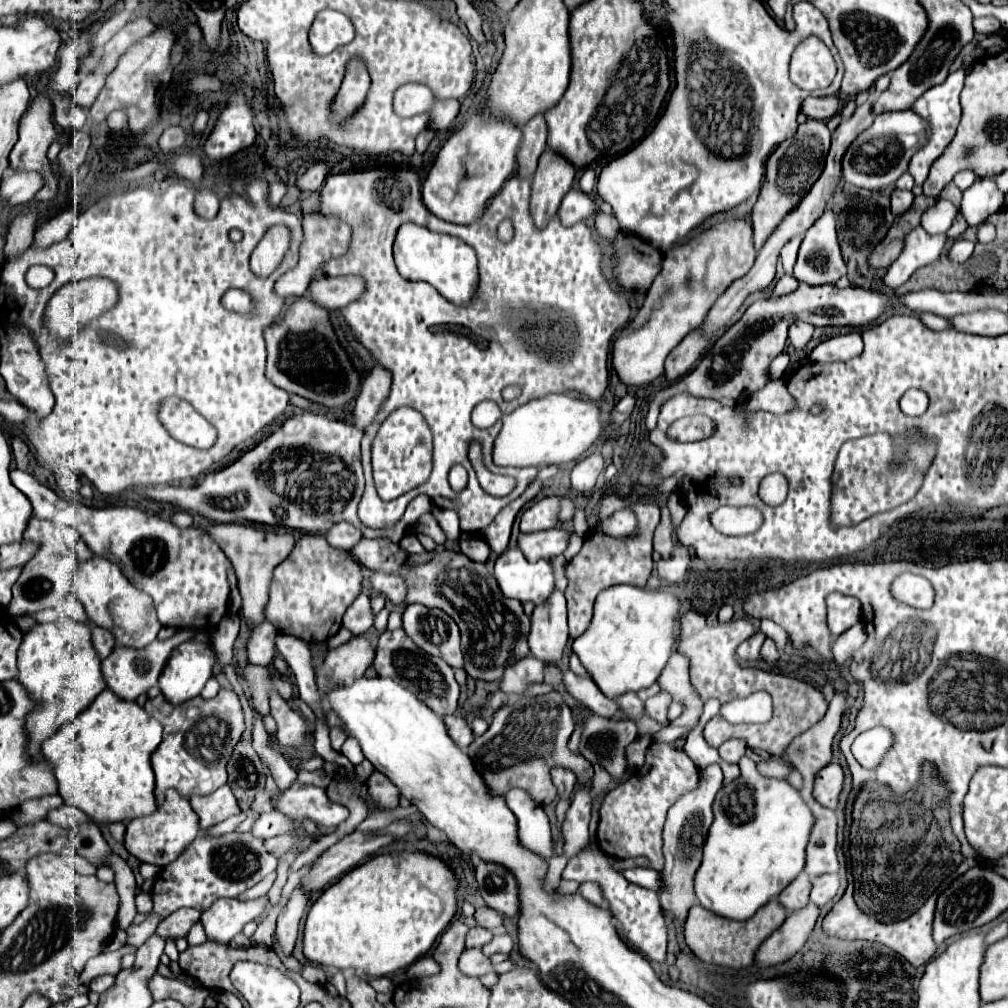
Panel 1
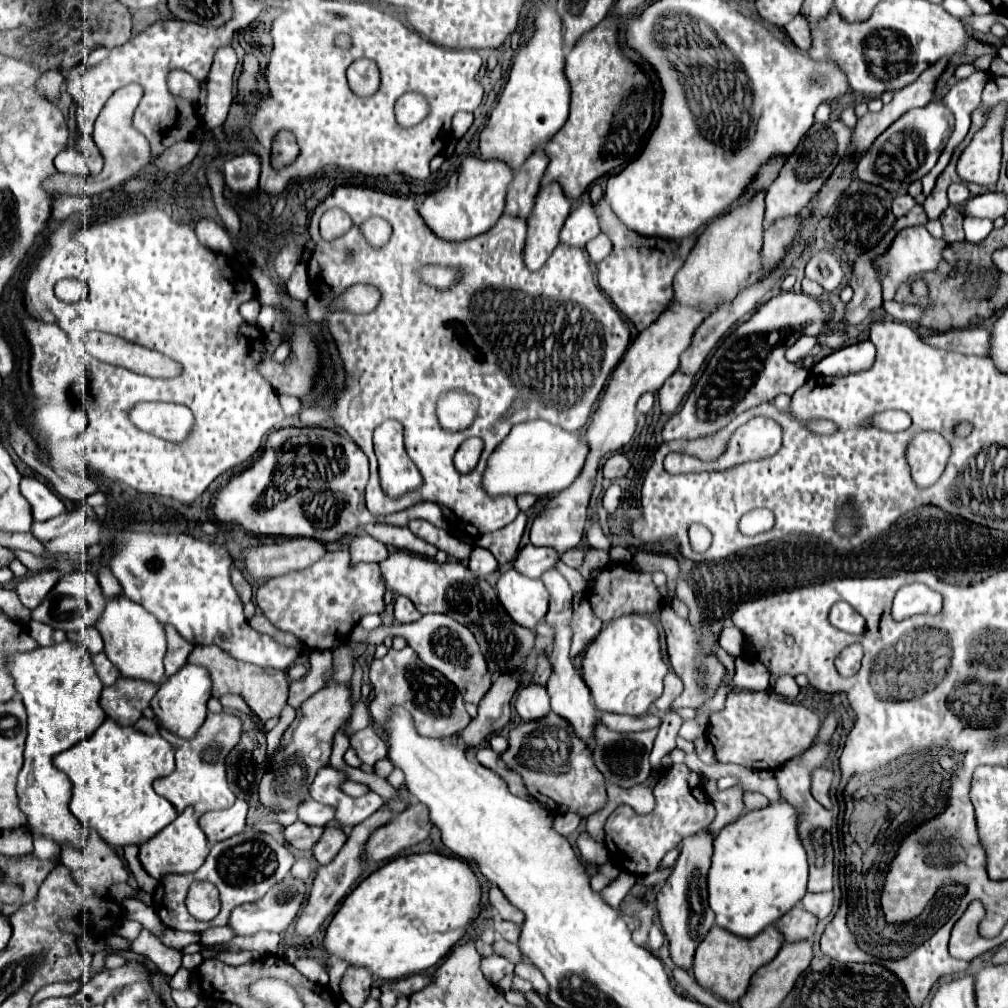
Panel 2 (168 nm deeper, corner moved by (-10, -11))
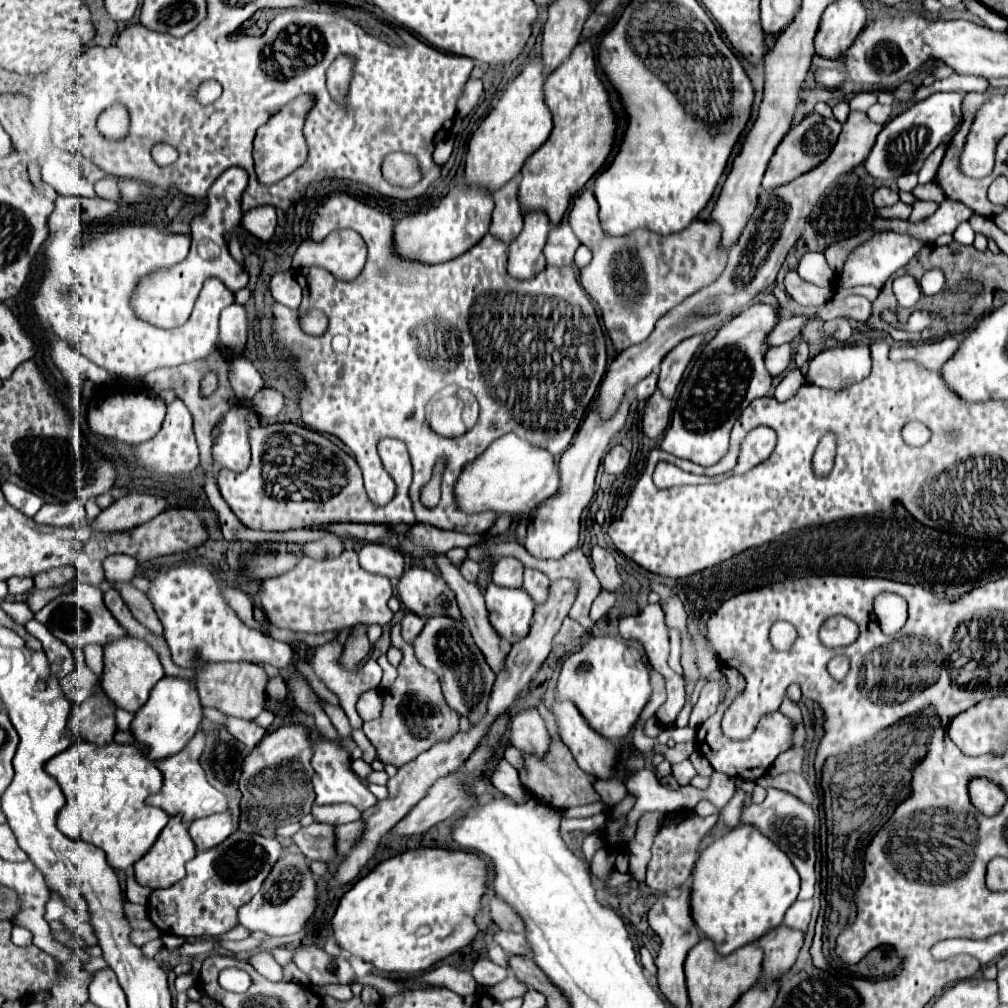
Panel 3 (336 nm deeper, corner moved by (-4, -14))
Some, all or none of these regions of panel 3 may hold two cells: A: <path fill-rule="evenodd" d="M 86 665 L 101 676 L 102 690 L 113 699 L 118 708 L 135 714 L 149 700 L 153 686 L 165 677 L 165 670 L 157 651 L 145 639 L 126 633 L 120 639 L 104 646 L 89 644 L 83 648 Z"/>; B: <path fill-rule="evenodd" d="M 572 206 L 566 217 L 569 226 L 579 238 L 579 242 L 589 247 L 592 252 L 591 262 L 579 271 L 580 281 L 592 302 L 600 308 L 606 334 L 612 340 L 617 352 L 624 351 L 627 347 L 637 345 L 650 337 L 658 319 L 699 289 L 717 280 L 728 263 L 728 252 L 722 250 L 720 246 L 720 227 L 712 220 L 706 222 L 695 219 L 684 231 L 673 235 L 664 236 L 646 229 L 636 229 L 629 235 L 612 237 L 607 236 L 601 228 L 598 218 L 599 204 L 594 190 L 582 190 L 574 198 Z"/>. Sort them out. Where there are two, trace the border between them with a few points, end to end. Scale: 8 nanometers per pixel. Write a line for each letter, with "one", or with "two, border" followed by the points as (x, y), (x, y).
A: two, border (103, 646), (103, 668), (101, 674)
B: one

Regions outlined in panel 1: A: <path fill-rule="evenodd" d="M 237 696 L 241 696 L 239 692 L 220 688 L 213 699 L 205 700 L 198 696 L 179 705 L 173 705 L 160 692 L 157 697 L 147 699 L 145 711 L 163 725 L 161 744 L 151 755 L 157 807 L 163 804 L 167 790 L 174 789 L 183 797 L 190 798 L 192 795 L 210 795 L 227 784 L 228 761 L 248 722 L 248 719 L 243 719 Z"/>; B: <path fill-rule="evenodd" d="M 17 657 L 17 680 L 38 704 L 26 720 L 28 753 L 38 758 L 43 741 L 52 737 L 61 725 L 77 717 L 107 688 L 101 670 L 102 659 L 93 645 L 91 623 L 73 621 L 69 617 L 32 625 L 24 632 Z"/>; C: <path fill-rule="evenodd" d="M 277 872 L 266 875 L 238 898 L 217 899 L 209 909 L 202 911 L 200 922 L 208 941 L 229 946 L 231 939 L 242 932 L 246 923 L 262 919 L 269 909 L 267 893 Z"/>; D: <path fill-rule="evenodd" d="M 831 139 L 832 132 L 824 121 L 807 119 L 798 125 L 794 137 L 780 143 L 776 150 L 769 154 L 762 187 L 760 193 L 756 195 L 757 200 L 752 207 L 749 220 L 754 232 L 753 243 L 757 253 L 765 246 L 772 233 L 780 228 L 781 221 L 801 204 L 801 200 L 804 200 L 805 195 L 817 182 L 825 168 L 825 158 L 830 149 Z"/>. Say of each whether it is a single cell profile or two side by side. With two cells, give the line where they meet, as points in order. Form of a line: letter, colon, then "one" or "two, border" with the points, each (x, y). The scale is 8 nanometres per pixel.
A: one
B: one
C: two, border (266, 896), (261, 895), (254, 899), (243, 901), (237, 899)
D: one

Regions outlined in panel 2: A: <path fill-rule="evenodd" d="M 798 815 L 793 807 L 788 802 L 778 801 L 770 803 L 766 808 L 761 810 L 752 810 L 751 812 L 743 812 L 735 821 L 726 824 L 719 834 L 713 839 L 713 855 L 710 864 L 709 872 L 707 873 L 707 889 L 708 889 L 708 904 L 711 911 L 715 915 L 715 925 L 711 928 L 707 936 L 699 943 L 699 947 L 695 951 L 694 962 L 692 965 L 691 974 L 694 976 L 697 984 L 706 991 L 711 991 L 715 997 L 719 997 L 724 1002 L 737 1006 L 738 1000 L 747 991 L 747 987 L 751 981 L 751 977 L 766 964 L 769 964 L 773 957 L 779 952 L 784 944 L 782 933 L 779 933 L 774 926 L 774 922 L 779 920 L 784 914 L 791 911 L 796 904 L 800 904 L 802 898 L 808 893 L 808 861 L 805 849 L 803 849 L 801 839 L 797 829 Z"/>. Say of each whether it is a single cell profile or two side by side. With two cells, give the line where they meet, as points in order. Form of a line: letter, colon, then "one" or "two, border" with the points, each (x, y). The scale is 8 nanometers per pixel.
A: two, border (715, 925), (719, 925), (741, 937), (752, 937), (767, 925), (773, 925)

